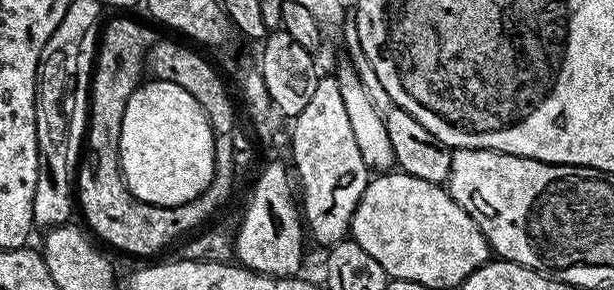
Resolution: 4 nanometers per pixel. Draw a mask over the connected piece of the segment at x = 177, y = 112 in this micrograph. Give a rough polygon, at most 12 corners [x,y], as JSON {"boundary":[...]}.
{"boundary":[[144,81],[121,120],[137,201],[177,206],[213,180],[202,102]]}

